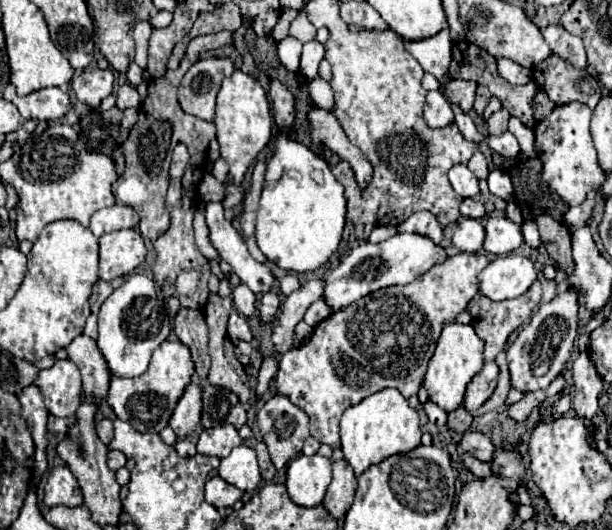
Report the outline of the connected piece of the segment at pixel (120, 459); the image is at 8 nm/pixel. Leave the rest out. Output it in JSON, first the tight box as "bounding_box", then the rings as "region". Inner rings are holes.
{"bounding_box":[108,450,126,470],"region":[[[110,450],[108,452],[108,466],[110,466],[110,470],[120,470],[120,468],[124,468],[124,464],[126,464],[126,456],[122,454],[122,452],[118,452],[118,450]]]}

